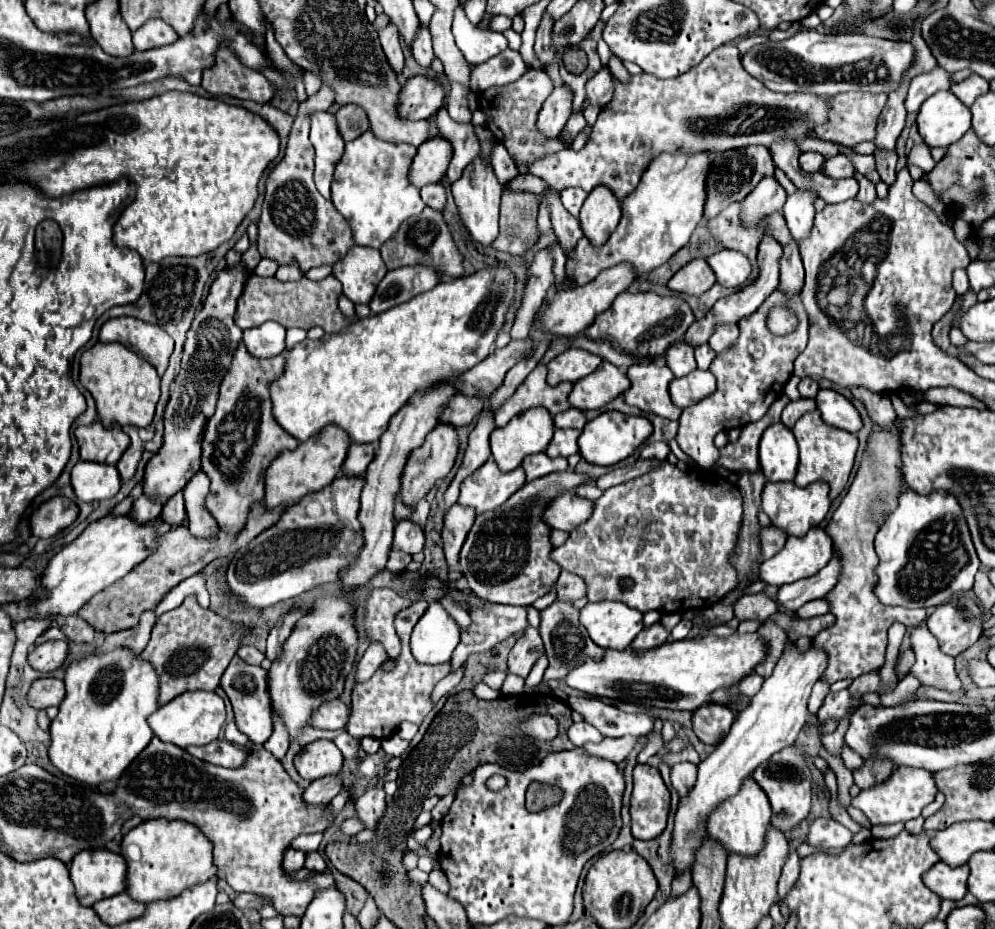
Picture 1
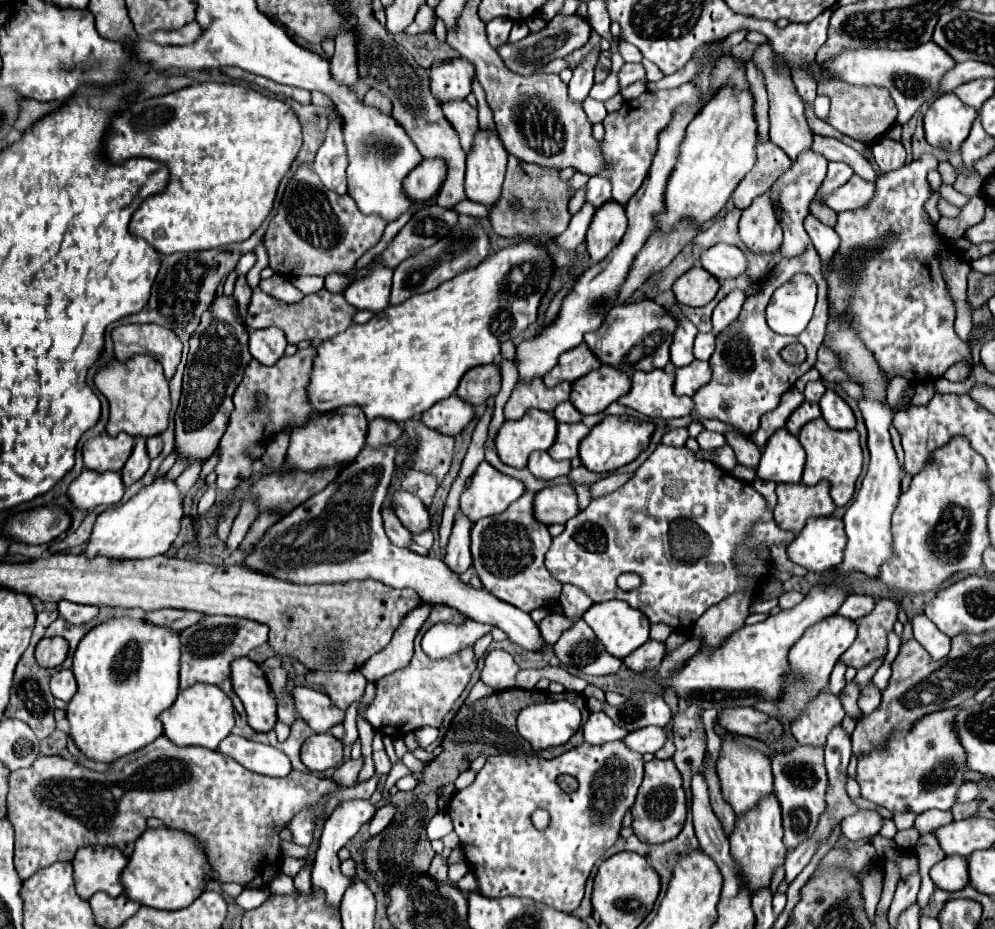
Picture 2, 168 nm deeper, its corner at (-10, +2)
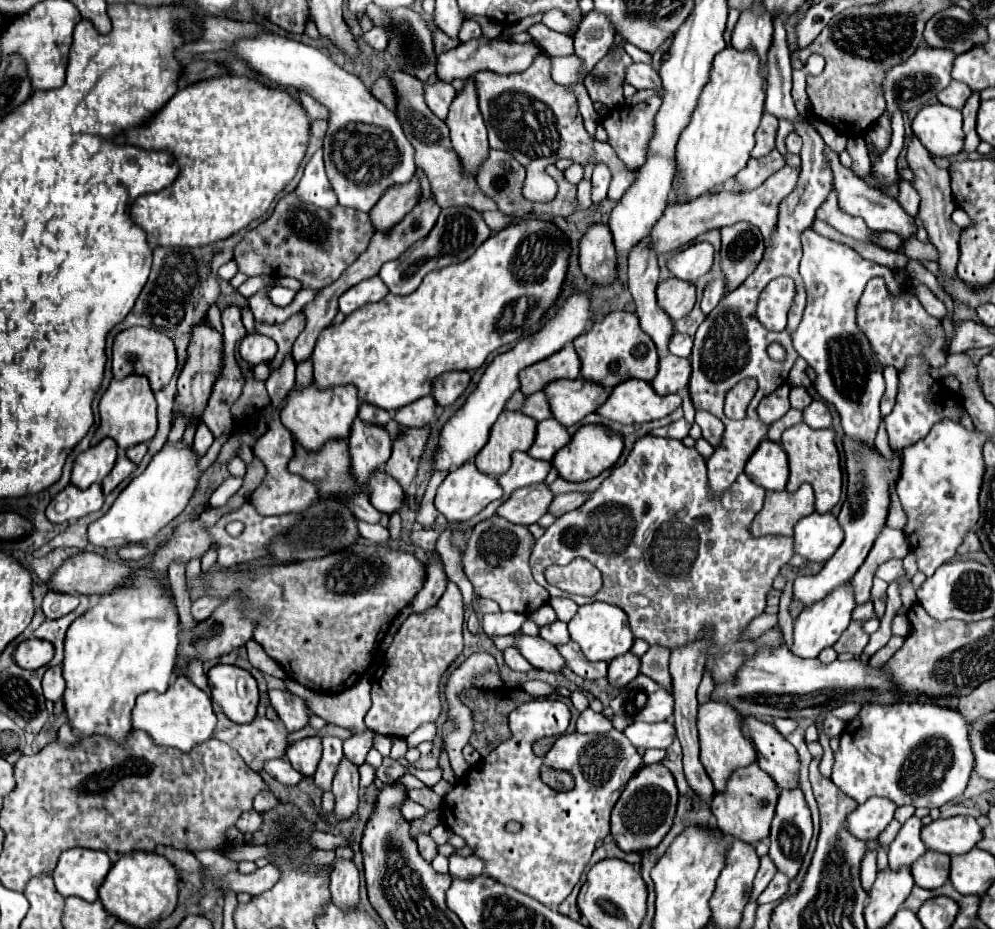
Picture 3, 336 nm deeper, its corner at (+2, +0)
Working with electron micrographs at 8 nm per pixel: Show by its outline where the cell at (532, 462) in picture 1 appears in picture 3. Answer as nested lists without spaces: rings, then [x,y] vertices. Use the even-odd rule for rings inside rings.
[[[514,452],[510,470],[498,478],[498,484],[504,490],[504,496],[500,500],[504,502],[518,488],[544,482],[544,478],[548,476],[550,468],[552,468],[550,462],[536,460],[536,458],[528,456],[526,452]]]

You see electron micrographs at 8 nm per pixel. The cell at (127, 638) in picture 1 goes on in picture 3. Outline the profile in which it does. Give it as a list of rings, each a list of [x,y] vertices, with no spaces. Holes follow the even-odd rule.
[[[204,596],[204,598],[200,598],[200,600],[196,600],[194,604],[192,604],[192,614],[194,614],[194,618],[198,620],[198,622],[202,622],[202,620],[206,620],[216,608],[220,606],[220,600],[216,598],[208,598],[208,596]]]

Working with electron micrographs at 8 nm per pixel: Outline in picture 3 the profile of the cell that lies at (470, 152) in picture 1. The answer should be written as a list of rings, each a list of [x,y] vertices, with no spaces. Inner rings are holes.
[[[436,80],[430,84],[424,84],[424,100],[428,104],[428,108],[440,118],[444,120],[448,114],[448,106],[452,104],[452,98],[456,96],[456,90],[452,88],[452,84]]]

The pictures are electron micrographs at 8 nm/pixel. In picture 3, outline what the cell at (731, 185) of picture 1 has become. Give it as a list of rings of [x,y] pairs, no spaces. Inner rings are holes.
[[[772,150],[768,156],[758,158],[758,160],[748,160],[746,168],[740,170],[740,174],[736,176],[736,180],[740,182],[742,190],[754,190],[756,186],[760,186],[768,176],[772,176],[774,172],[778,172],[782,166],[786,164],[786,158],[778,152]]]

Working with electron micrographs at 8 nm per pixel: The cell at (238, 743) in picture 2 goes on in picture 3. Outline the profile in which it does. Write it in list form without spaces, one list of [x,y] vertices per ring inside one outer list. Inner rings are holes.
[[[268,760],[264,764],[264,772],[268,772],[270,776],[274,776],[280,784],[286,784],[286,786],[296,786],[304,780],[304,774],[300,774],[298,770],[292,768],[292,764],[288,760]]]

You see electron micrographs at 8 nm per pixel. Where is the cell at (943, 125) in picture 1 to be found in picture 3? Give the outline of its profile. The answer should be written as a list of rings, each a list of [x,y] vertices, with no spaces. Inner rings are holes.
[[[944,104],[924,106],[912,122],[912,132],[932,156],[956,156],[964,148],[962,112]]]

